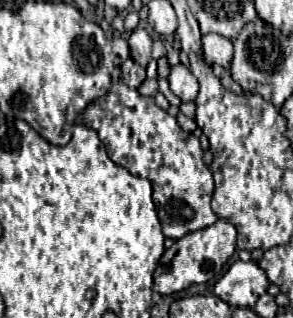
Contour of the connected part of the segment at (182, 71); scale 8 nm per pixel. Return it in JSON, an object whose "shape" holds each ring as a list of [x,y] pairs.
{"shape":[[[175,64],[169,66],[169,84],[173,94],[177,94],[183,102],[191,102],[195,100],[197,92],[199,92],[199,84],[197,78],[191,74],[191,70],[183,64]]]}

